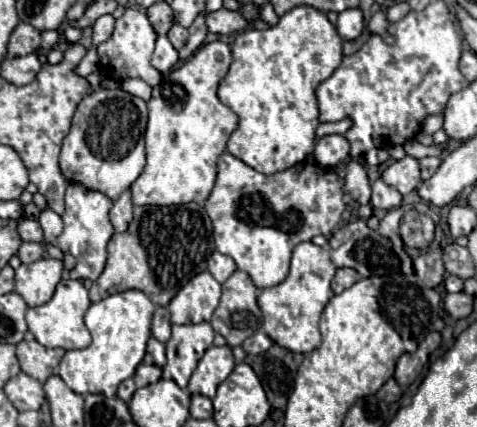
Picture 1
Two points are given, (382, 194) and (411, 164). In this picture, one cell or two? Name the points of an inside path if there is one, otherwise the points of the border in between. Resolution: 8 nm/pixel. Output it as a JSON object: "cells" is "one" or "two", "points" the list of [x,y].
{"cells":"two","points":[[380,177],[385,181],[385,184],[388,184],[389,186],[396,188],[396,191],[399,191],[403,196]]}

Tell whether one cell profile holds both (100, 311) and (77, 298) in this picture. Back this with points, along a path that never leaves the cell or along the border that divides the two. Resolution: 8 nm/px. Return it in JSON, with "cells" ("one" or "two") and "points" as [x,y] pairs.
{"cells":"two","points":[[66,351],[87,348],[91,344],[92,336],[87,326],[85,326],[84,317],[92,303]]}

